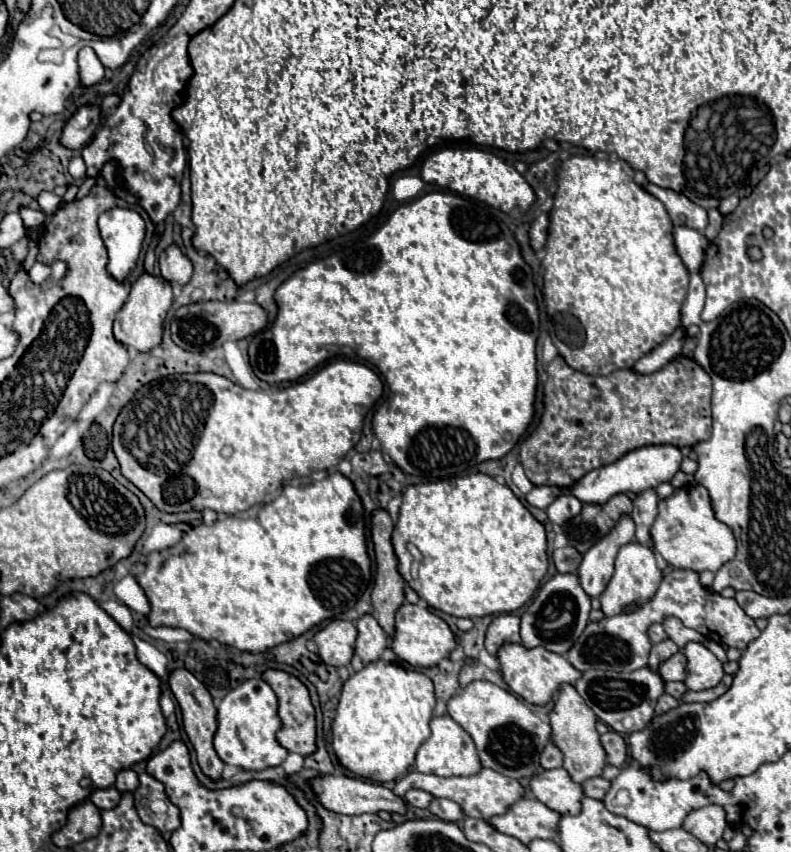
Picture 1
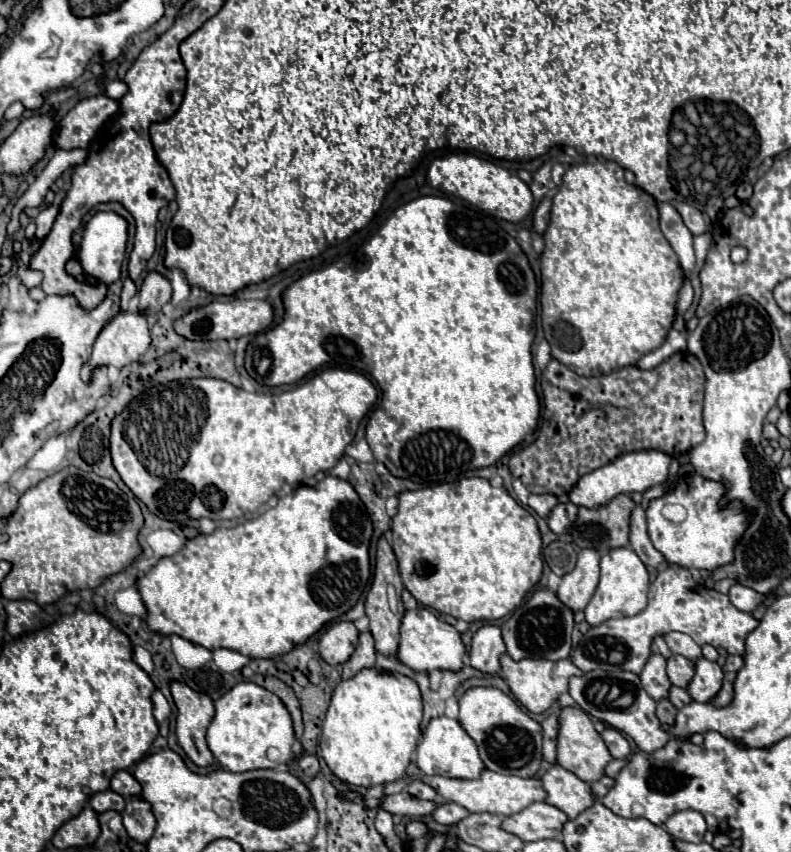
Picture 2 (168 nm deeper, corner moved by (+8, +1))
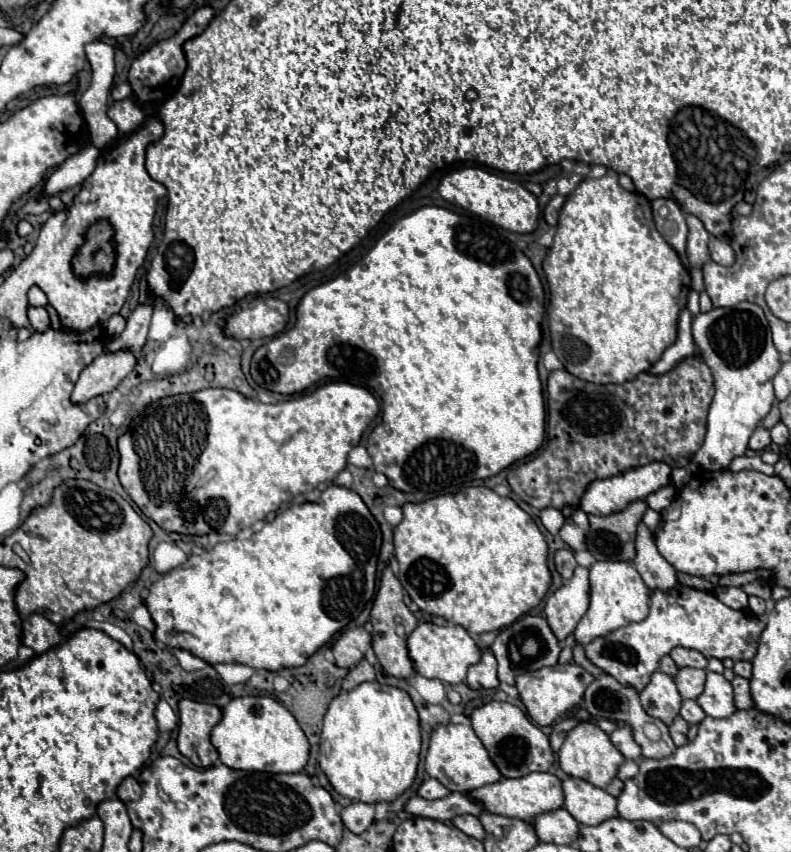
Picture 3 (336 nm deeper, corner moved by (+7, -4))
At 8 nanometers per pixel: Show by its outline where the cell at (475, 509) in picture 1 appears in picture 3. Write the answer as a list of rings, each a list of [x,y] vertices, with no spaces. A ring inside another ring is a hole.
[[[468,487],[468,489],[460,491],[460,493],[438,495],[434,499],[422,501],[422,503],[406,503],[402,509],[404,509],[404,519],[402,519],[400,525],[394,527],[394,553],[396,553],[396,559],[400,563],[398,579],[400,579],[402,587],[408,591],[410,599],[422,611],[426,611],[430,615],[444,617],[444,619],[448,619],[448,621],[452,621],[456,625],[462,625],[468,633],[486,633],[486,631],[498,631],[502,627],[512,625],[520,615],[524,615],[532,607],[536,607],[542,601],[542,597],[546,595],[546,591],[550,587],[550,581],[552,581],[550,569],[548,569],[548,563],[546,563],[546,559],[548,559],[546,539],[540,533],[540,529],[534,523],[534,519],[524,509],[520,509],[510,497],[500,497],[488,487]]]

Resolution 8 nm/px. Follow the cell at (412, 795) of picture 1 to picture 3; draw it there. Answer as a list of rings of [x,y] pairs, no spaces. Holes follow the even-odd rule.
[[[436,779],[424,781],[424,783],[420,785],[420,789],[418,789],[418,795],[424,797],[424,799],[442,799],[442,797],[446,797],[448,793],[450,793],[450,791],[448,791],[440,781],[436,781]]]

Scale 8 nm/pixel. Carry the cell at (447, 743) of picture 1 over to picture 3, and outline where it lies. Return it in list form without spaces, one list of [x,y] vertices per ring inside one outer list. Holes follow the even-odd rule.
[[[438,725],[430,737],[430,745],[426,751],[426,759],[424,759],[424,767],[426,773],[434,779],[438,779],[444,787],[448,787],[450,791],[460,791],[460,793],[468,793],[474,791],[482,785],[494,783],[498,781],[502,775],[498,773],[496,765],[490,761],[488,751],[484,749],[482,741],[476,737],[472,727],[464,727],[464,725]]]

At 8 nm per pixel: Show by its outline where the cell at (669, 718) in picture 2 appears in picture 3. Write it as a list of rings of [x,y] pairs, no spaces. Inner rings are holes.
[[[680,715],[674,719],[674,723],[668,727],[670,729],[670,735],[676,743],[676,747],[684,745],[686,743],[686,733],[688,733],[688,723],[684,719],[680,719]]]

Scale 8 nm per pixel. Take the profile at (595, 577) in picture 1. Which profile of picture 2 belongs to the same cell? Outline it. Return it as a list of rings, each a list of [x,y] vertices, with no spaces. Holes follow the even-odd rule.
[[[581,550],[575,568],[563,576],[563,582],[557,590],[557,598],[573,612],[585,610],[597,588],[599,558],[601,554],[597,550]]]

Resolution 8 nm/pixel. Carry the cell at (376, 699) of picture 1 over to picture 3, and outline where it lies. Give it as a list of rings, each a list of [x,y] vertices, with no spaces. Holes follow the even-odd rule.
[[[368,681],[368,683],[360,683],[352,691],[342,691],[338,697],[332,699],[320,735],[318,763],[320,769],[326,773],[328,781],[332,783],[332,787],[340,795],[354,801],[380,803],[380,801],[396,799],[414,783],[420,751],[421,731],[418,711],[410,695],[398,687],[382,687],[378,681]]]

